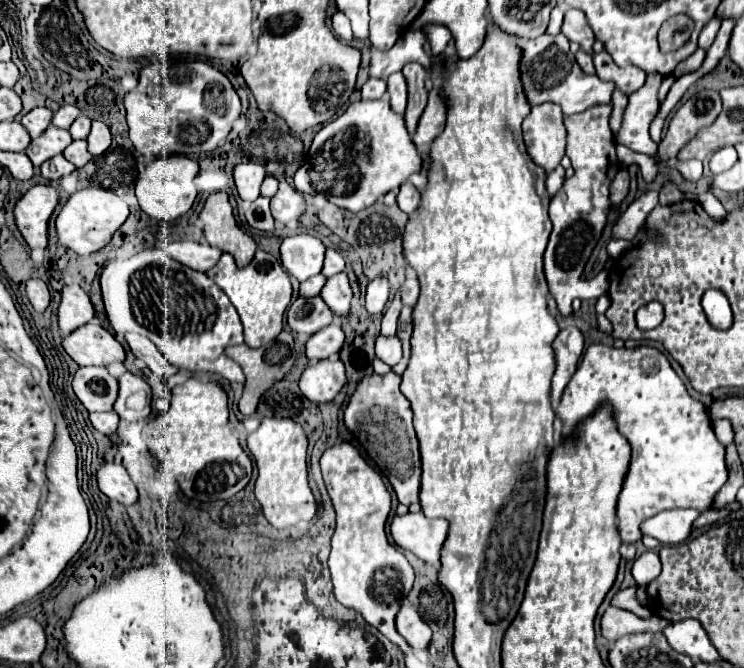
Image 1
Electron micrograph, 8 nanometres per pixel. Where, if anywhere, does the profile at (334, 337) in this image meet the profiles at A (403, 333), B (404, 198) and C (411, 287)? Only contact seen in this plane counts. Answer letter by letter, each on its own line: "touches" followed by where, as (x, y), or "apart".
A: apart
B: apart
C: apart

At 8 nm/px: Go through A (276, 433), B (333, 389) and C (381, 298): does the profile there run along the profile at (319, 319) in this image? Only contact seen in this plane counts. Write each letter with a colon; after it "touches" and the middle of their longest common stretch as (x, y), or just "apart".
A: apart
B: apart
C: apart

